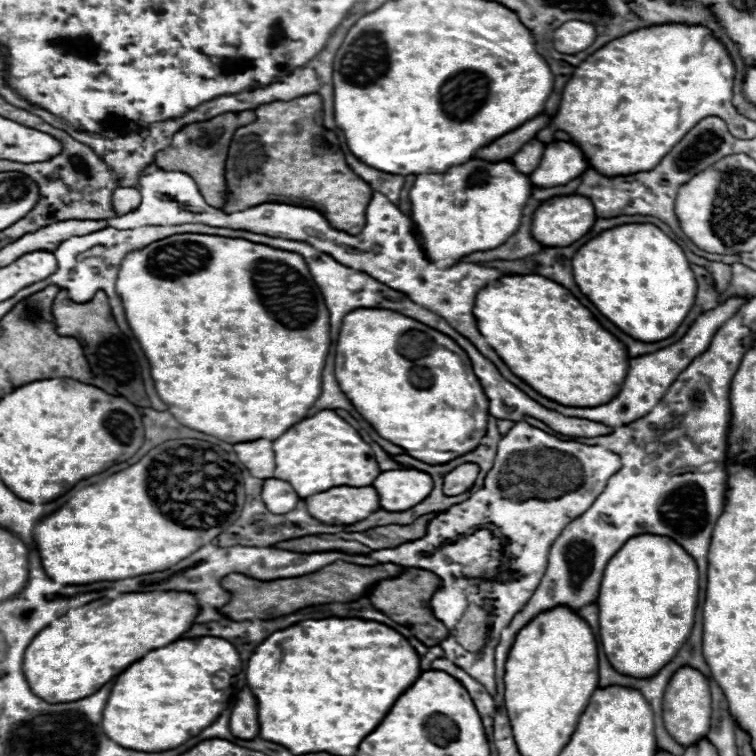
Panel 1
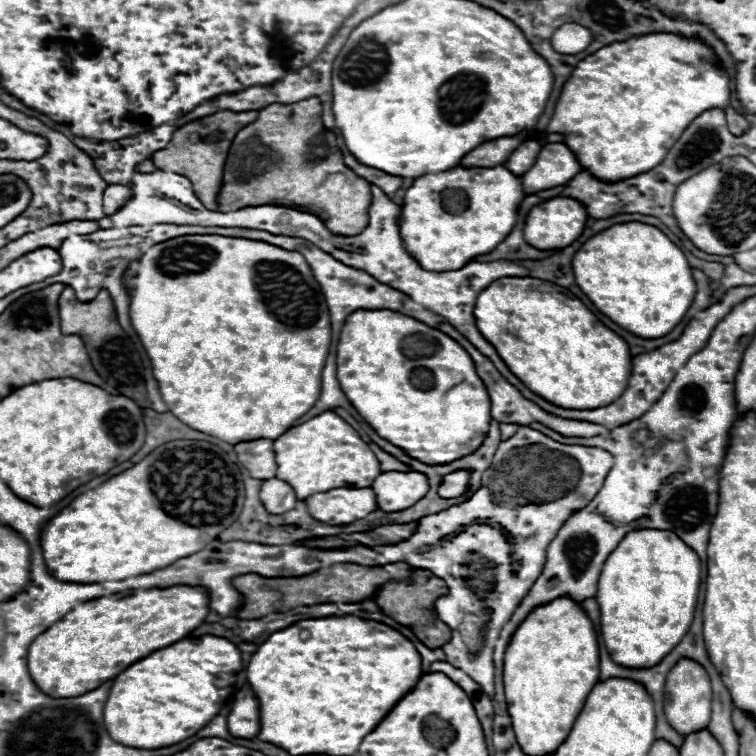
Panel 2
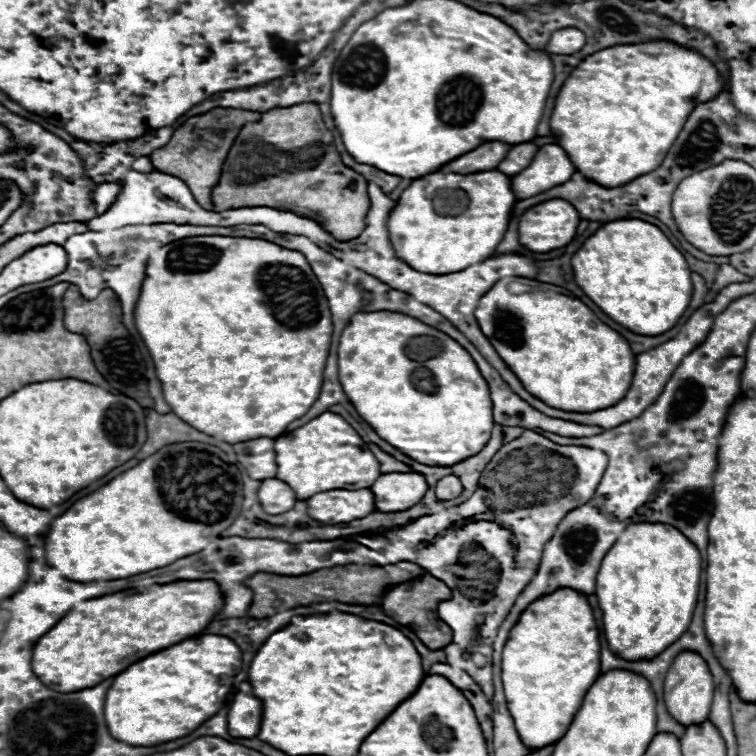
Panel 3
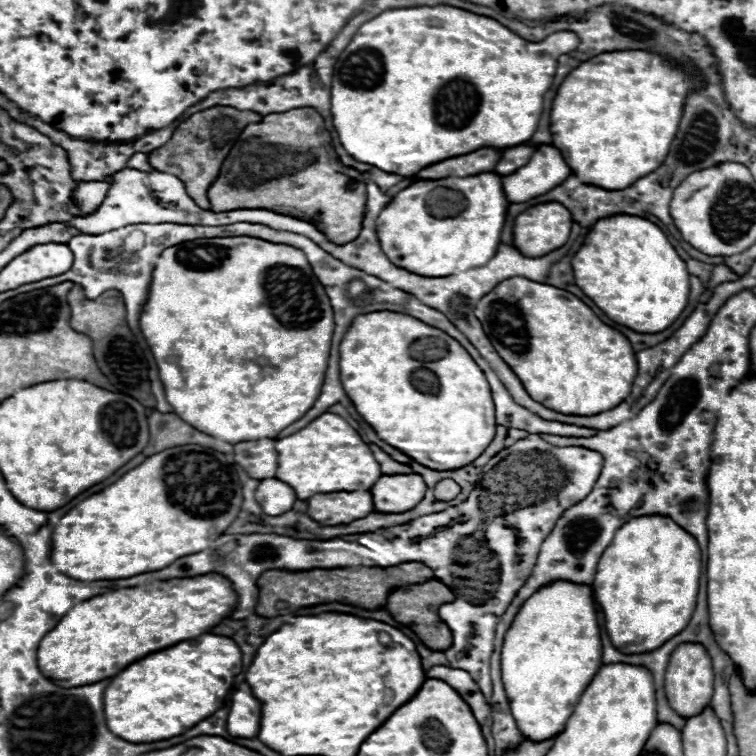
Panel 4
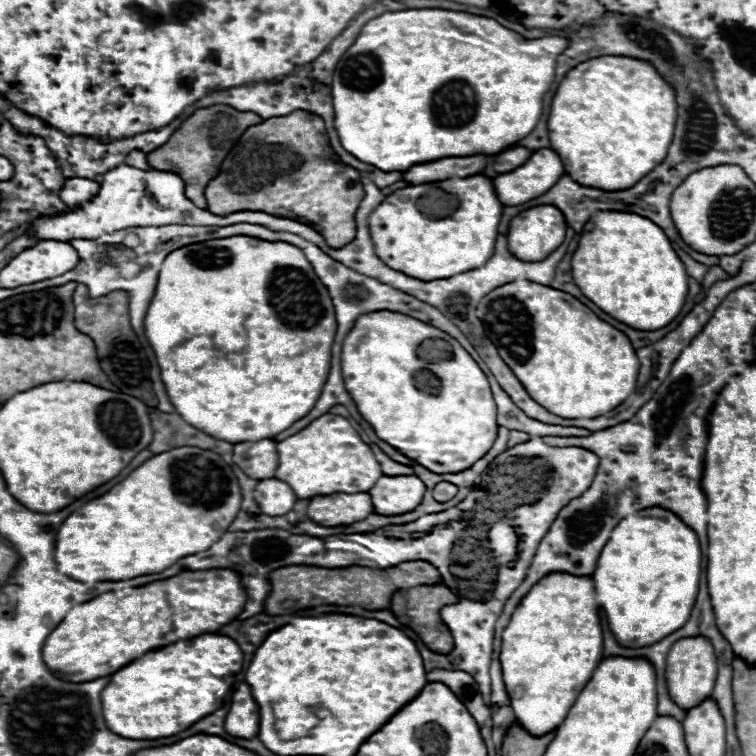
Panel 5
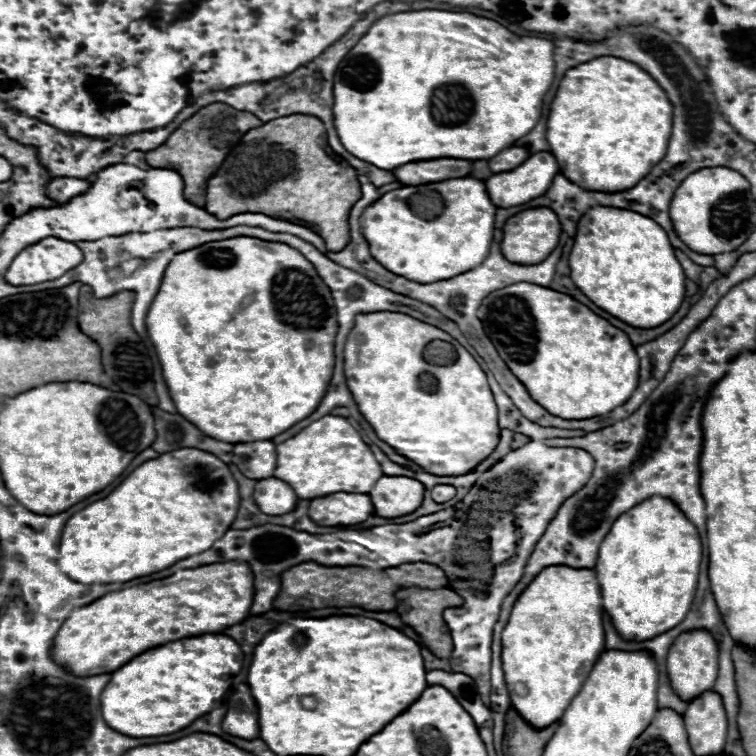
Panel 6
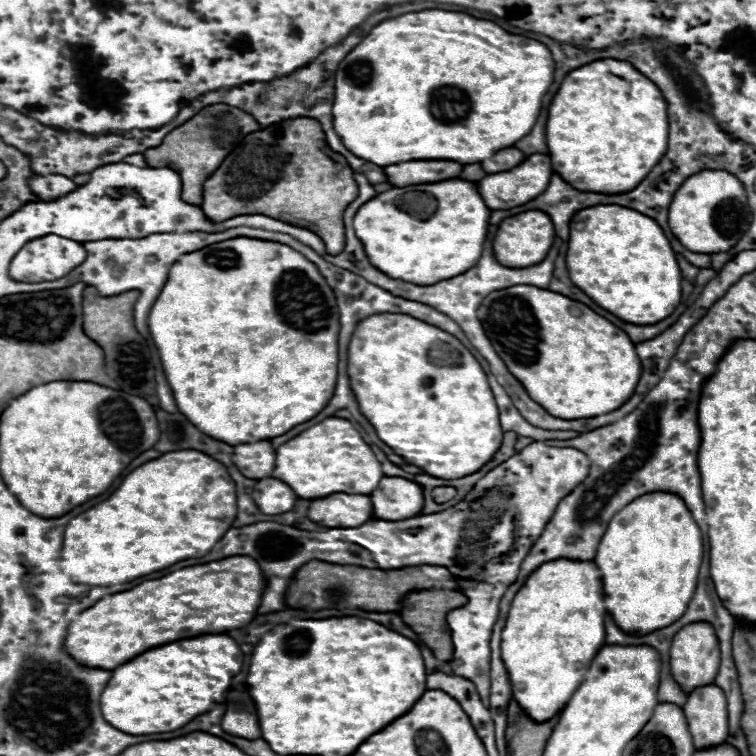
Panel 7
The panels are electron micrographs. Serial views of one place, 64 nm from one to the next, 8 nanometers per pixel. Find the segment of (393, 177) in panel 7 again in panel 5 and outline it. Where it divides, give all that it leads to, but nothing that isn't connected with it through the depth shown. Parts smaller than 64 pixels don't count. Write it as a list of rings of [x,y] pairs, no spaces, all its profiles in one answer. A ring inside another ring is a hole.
[[[466,156],[466,158],[442,158],[436,162],[416,164],[402,172],[402,180],[408,184],[438,182],[446,178],[466,178],[480,174],[486,164],[486,156]]]

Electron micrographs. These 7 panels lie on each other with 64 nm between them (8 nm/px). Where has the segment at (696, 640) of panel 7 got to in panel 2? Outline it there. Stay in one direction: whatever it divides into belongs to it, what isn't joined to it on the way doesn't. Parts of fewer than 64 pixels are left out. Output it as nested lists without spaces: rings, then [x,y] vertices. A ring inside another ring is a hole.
[[[680,658],[680,662],[676,662],[676,668],[672,668],[672,672],[668,672],[668,680],[664,686],[666,720],[670,722],[670,726],[674,730],[688,736],[690,732],[708,728],[710,712],[712,712],[712,688],[710,688],[708,672],[696,660]]]

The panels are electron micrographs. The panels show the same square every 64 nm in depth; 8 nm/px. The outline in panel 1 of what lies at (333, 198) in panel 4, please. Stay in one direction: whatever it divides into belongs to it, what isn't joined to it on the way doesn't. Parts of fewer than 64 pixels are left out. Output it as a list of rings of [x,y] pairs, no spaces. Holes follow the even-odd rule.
[[[318,94],[302,96],[290,102],[272,102],[258,106],[256,120],[248,126],[242,126],[234,132],[228,160],[226,160],[226,204],[224,212],[240,212],[264,202],[280,202],[280,204],[294,204],[318,210],[324,214],[332,228],[340,232],[358,234],[366,224],[366,206],[372,198],[372,188],[368,182],[360,180],[346,164],[344,154],[338,146],[338,138],[332,130],[324,128],[322,124],[322,100]]]

